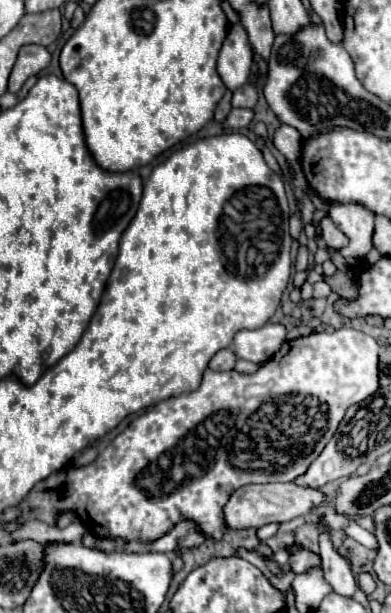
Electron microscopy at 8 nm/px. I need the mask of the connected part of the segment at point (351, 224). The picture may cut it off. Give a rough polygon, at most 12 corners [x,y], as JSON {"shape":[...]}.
{"shape":[[355,203],[329,207],[331,221],[349,237],[341,255],[363,263],[373,249],[375,215]]}

